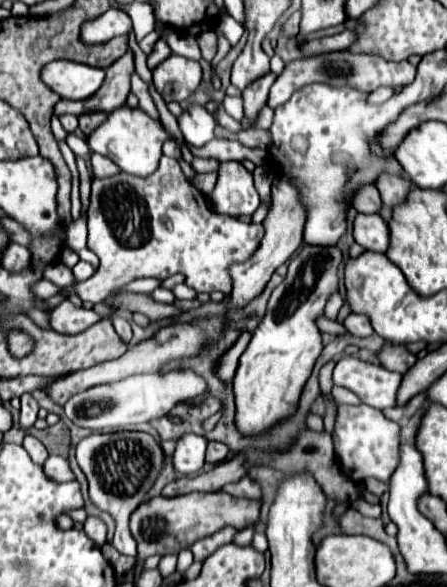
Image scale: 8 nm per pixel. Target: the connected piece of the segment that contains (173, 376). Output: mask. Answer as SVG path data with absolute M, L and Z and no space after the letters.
M173 369L167 373L147 373L147 375L131 375L115 383L95 385L83 393L73 395L65 403L65 415L77 423L79 427L87 427L91 431L99 429L121 429L127 425L147 423L159 417L165 417L175 405L201 397L207 389L203 377L199 377L191 369Z

